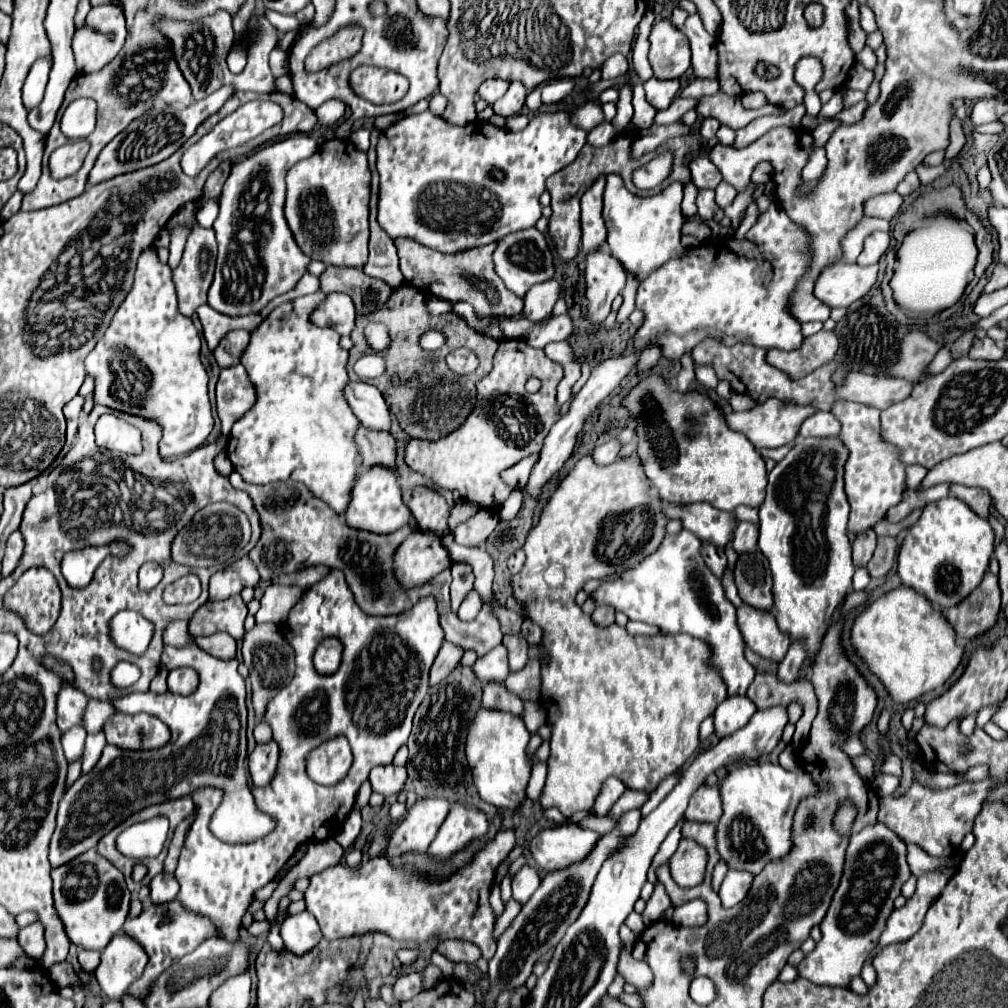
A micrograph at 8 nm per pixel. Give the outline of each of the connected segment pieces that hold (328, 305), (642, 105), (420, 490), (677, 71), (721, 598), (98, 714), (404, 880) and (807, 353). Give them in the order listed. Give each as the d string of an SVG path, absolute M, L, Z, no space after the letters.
M327 294L327 298L321 302L317 310L311 314L313 324L317 326L329 326L337 330L341 336L349 334L355 324L355 306L353 300L347 294Z
M641 82L633 84L633 108L632 122L635 126L639 129L651 128L657 110L645 100L645 90L643 90Z
M415 486L407 508L411 510L413 518L417 518L419 528L423 532L435 532L439 536L449 534L447 520L451 514L451 506L437 490Z
M661 20L653 26L649 42L649 62L659 80L675 80L687 72L691 66L689 40L669 20Z
M689 532L665 536L661 546L641 560L641 566L625 572L615 582L601 584L591 596L597 604L611 604L617 612L627 614L629 620L659 626L665 634L691 634L703 640L713 654L713 668L721 672L727 692L745 696L753 682L755 668L745 660L745 644L735 624L735 606L725 598L721 580L705 566L701 552L701 540Z
M89 698L89 706L85 708L81 726L83 726L87 732L99 732L101 726L105 724L105 720L107 720L109 716L113 716L113 714L115 714L115 710L113 710L109 704Z
M499 830L469 864L441 880L429 880L425 872L409 866L393 866L387 858L377 856L359 868L347 868L337 862L319 874L311 876L305 892L307 912L311 912L325 938L351 938L367 932L383 932L399 942L425 944L431 938L437 942L465 940L479 946L481 954L491 960L497 948L493 928L497 916L489 904L493 884L493 866L503 862L509 840L513 844L515 830Z
M817 332L809 338L805 338L803 346L793 352L783 350L769 350L767 362L777 366L777 370L785 370L789 378L805 378L805 374L811 374L819 366L829 364L837 354L839 342L833 332Z

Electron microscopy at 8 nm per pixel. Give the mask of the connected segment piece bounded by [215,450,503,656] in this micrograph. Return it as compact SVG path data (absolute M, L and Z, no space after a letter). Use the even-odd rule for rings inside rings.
M225 450L217 456L215 464L223 476L231 474L229 476L231 484L239 490L245 490L251 496L255 510L259 512L261 538L259 538L257 546L249 552L249 558L257 566L261 580L271 580L271 576L295 572L299 568L315 566L315 564L335 566L335 568L343 570L345 578L355 594L357 604L369 616L401 614L414 606L421 598L434 596L437 600L440 624L445 633L445 640L455 642L463 650L475 650L477 656L485 656L489 650L493 650L497 644L501 644L503 636L499 630L499 622L491 612L481 612L481 638L477 638L479 628L473 628L473 624L469 624L469 622L459 622L459 618L451 612L451 572L449 570L441 572L435 580L431 580L419 588L410 591L399 588L399 584L393 580L389 564L391 564L391 556L393 556L395 548L399 546L399 542L413 532L409 526L399 528L391 534L373 534L373 532L365 532L365 530L355 530L355 528L347 526L333 508L325 506L325 502L321 502L321 498L313 496L303 484L295 484L295 482L287 482L287 484L273 482L273 484L265 484L265 486L247 484L233 470Z

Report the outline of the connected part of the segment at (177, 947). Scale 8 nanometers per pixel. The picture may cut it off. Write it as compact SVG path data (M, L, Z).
M171 900L165 904L151 904L143 908L143 912L137 918L125 920L123 930L127 934L133 934L133 938L141 942L145 952L149 954L149 964L143 976L139 978L139 982L133 982L133 986L129 986L127 990L137 1000L149 994L149 986L153 984L153 978L157 978L157 974L163 974L173 962L177 962L177 958L183 958L185 954L193 952L201 942L205 942L205 938L217 936L217 926L209 918L187 910L179 900Z

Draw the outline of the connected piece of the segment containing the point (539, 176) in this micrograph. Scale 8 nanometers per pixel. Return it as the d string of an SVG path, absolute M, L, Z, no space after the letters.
M429 110L421 112L421 114L409 114L401 120L397 120L393 126L389 126L387 130L381 132L379 142L377 142L377 170L379 170L379 226L393 238L413 238L415 242L421 242L423 246L429 246L437 252L443 254L455 254L467 248L475 248L475 246L483 246L483 244L491 244L499 238L503 238L509 232L517 232L517 230L527 230L527 228L535 228L537 220L541 218L541 206L539 206L539 196L545 192L545 180L559 172L561 168L569 166L579 150L585 146L585 136L587 132L573 126L569 122L569 114L567 112L555 112L555 114L537 114L529 126L521 132L511 132L505 128L497 128L489 122L469 122L465 126L453 126L449 122L445 122L441 116L433 116Z

